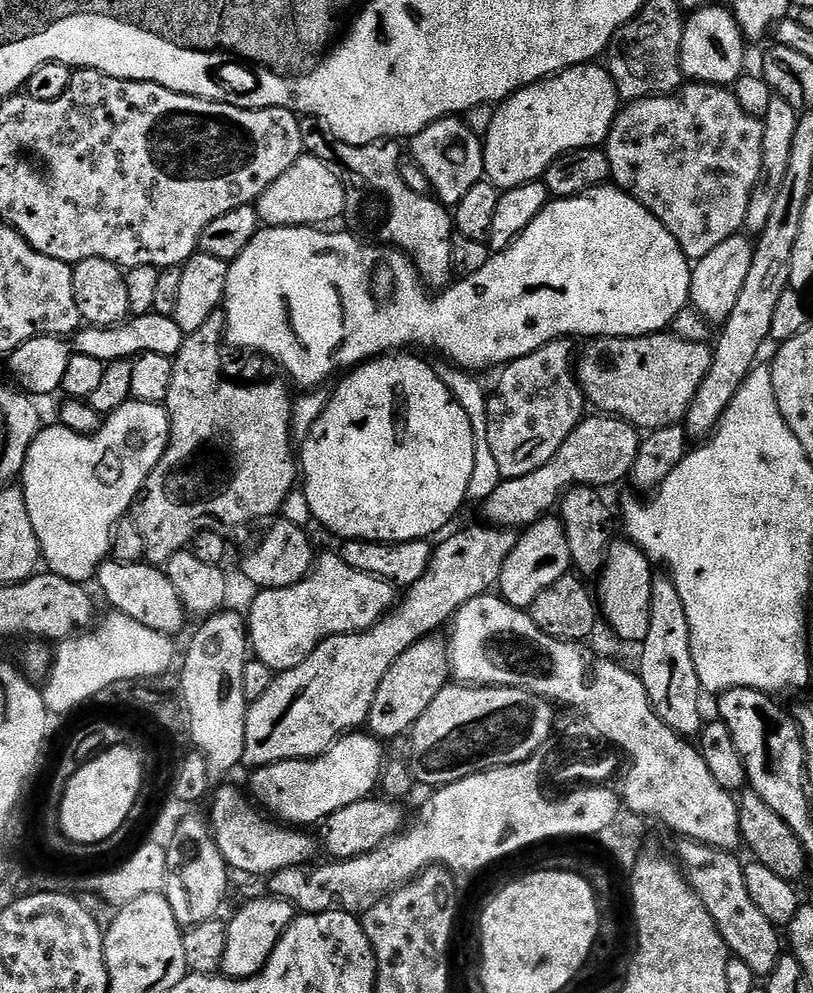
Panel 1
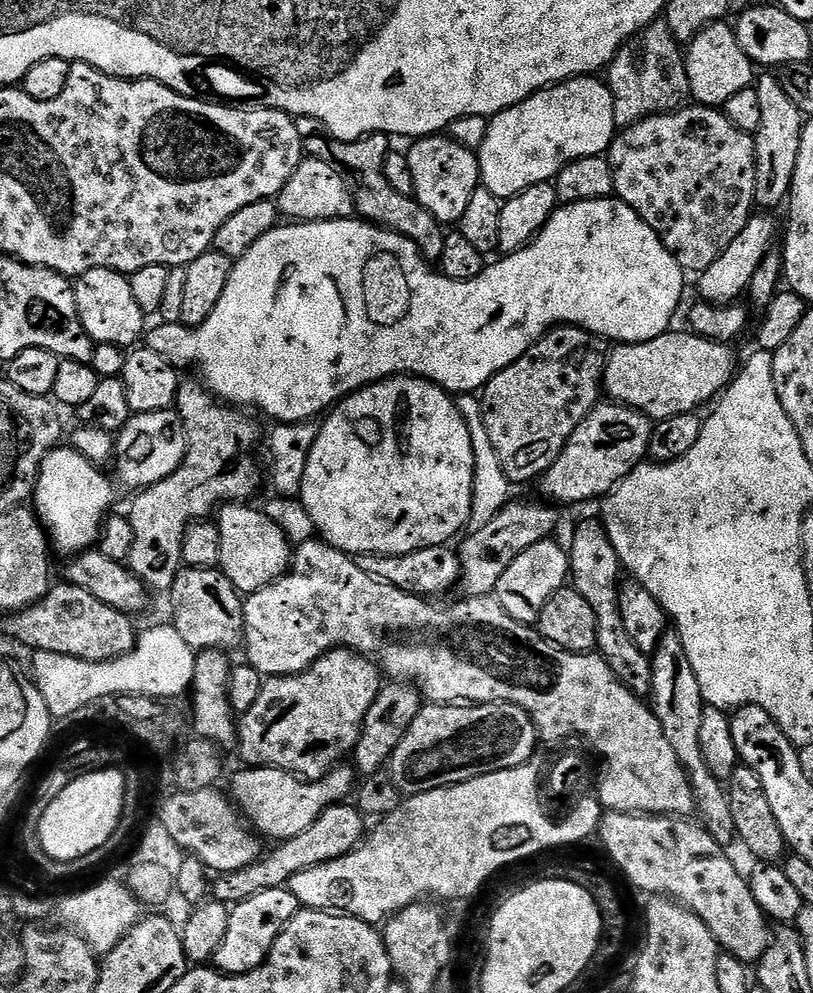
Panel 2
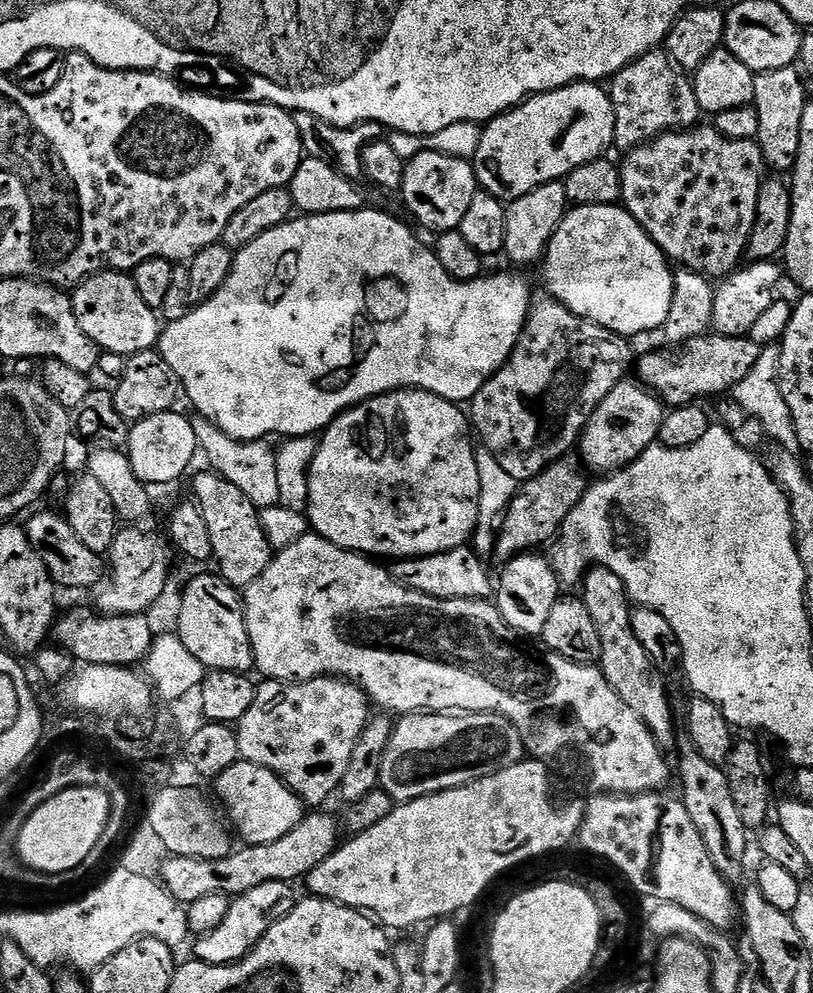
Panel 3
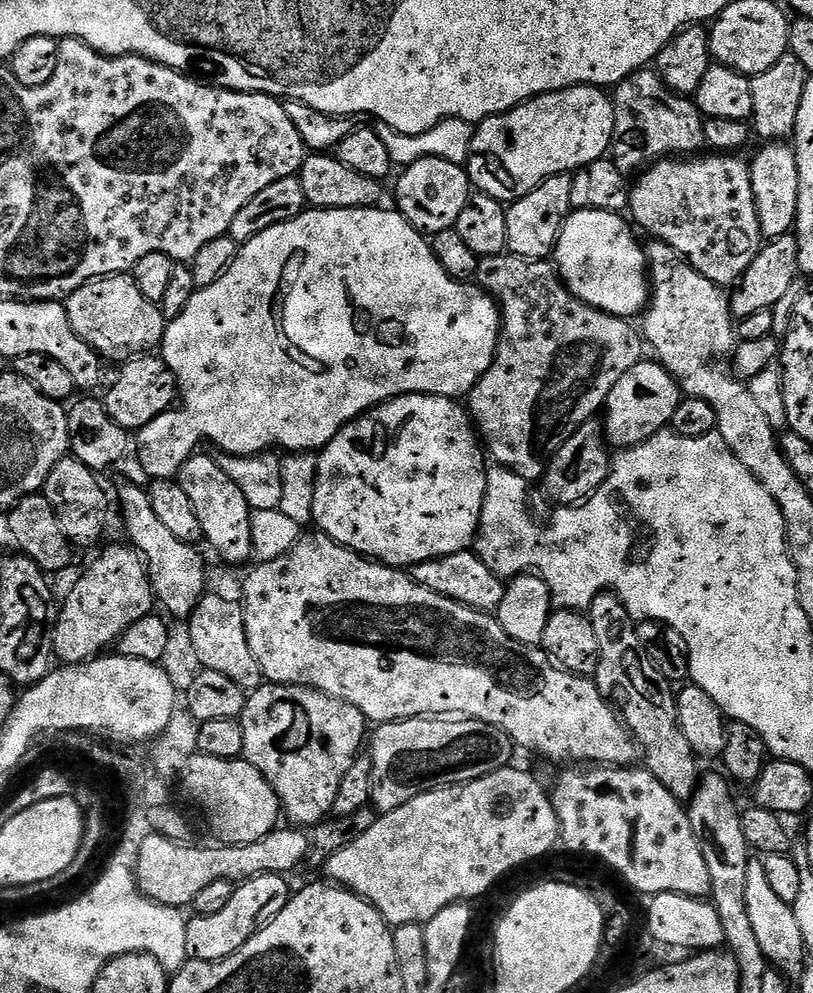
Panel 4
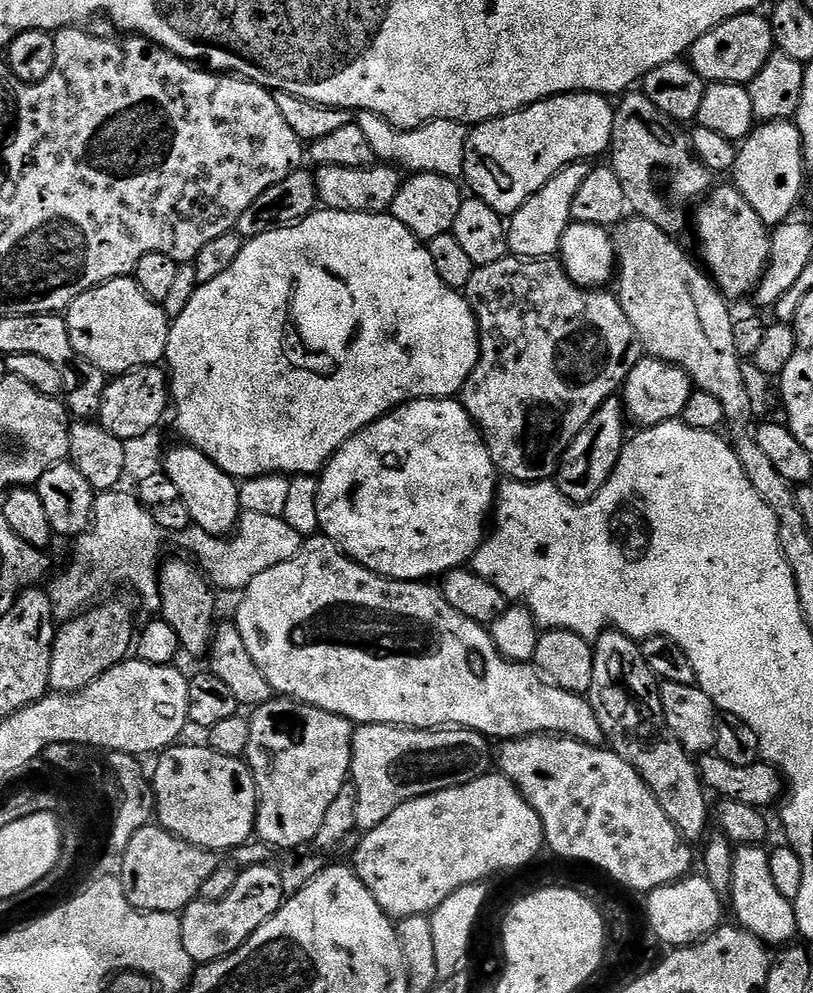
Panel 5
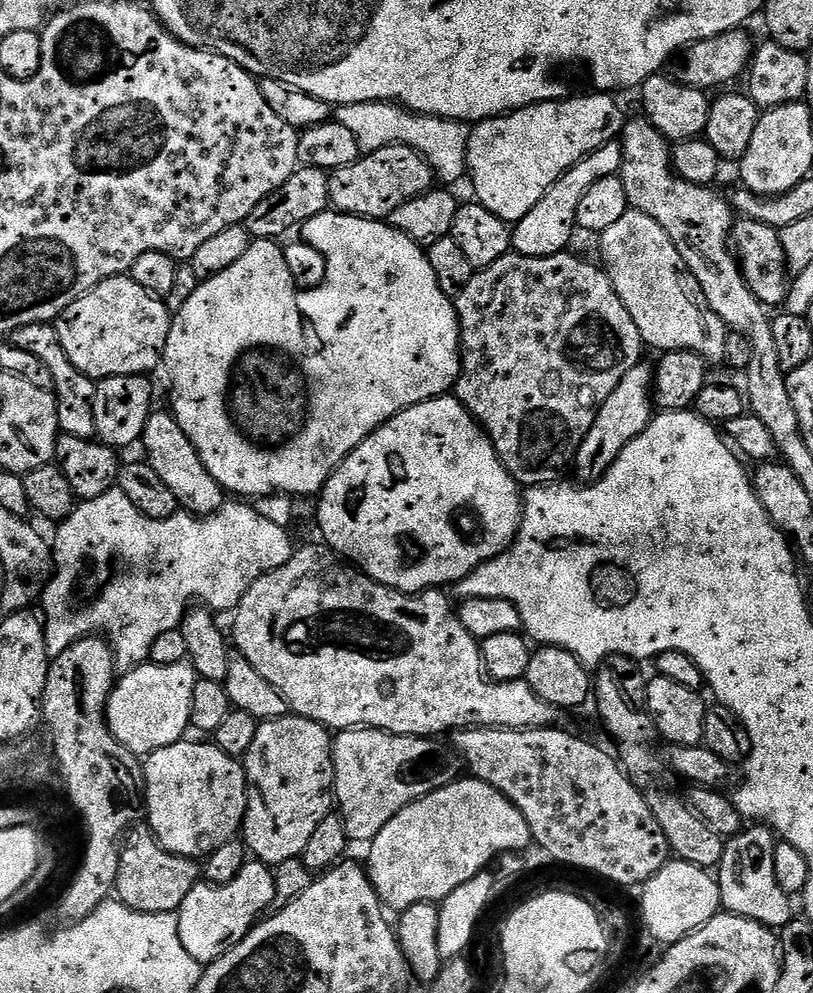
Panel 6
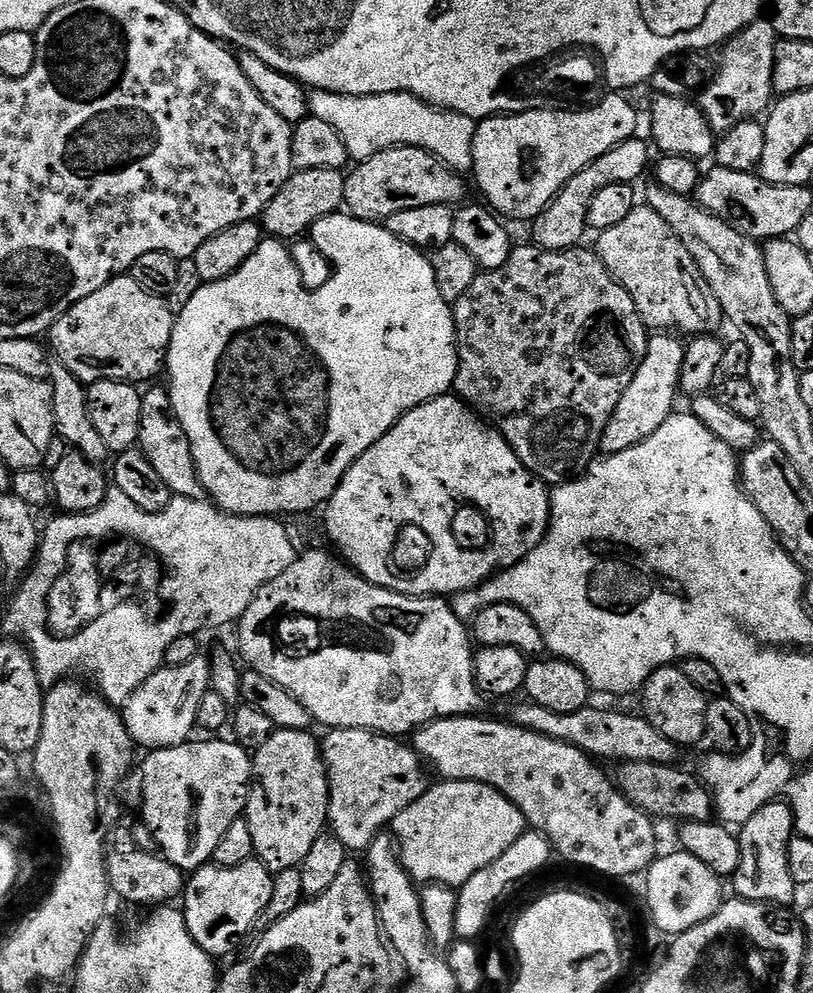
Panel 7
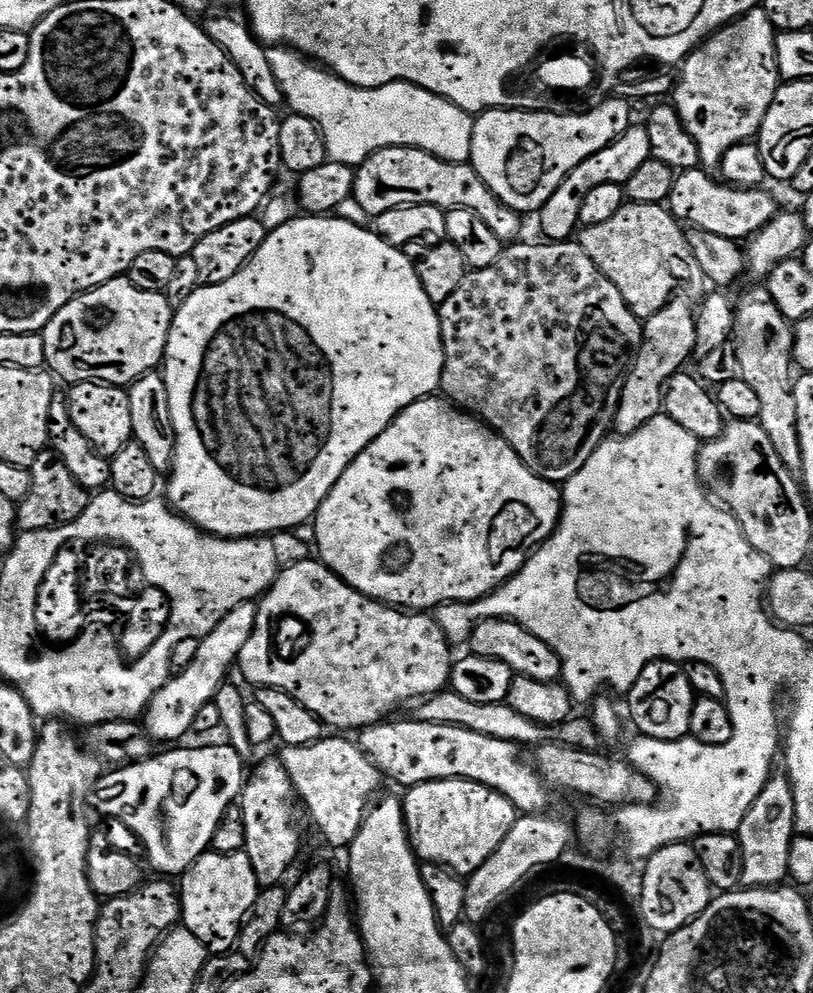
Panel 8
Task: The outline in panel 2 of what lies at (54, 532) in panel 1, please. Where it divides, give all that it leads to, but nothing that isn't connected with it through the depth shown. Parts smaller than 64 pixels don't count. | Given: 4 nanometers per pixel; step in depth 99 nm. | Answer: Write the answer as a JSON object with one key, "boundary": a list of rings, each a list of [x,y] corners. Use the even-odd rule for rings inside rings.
{"boundary":[[[171,411],[142,412],[133,415],[116,436],[114,468],[120,471],[122,483],[129,484],[132,490],[143,490],[149,484],[162,482],[162,478],[183,464],[187,449],[188,435],[184,433],[184,423],[174,418]],[[57,446],[44,458],[36,479],[34,511],[44,525],[51,547],[55,551],[57,548],[60,552],[68,552],[67,554],[79,554],[89,551],[99,541],[102,525],[113,511],[112,503],[116,500],[115,486],[100,472],[103,471],[97,465],[90,463],[71,446]]]}

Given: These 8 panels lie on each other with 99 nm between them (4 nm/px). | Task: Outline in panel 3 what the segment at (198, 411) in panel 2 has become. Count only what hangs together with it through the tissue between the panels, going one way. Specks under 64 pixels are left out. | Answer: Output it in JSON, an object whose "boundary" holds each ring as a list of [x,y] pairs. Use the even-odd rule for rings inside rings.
{"boundary":[[[124,526],[116,533],[114,546],[106,554],[110,571],[95,589],[97,613],[105,616],[138,616],[147,613],[168,588],[168,571],[172,568],[173,549],[163,535],[143,532],[140,526]]]}

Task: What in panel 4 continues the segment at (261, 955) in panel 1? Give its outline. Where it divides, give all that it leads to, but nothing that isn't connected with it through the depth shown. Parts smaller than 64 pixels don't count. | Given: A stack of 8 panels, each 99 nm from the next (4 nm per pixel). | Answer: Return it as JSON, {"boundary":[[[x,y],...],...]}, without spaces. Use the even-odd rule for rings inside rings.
{"boundary":[[[274,874],[245,880],[244,883],[233,887],[229,904],[223,910],[218,910],[218,914],[193,915],[186,930],[189,957],[215,964],[217,960],[225,960],[238,950],[242,950],[242,946],[246,946],[246,942],[250,942],[254,934],[261,932],[270,921],[278,918],[278,914],[282,914],[282,910],[286,910],[290,899],[286,881],[284,876]]]}

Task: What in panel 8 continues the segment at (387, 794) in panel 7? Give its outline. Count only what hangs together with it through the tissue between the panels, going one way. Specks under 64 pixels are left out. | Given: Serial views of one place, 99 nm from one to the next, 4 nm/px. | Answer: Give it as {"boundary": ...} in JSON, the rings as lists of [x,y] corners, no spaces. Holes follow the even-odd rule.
{"boundary":[[[328,734],[325,735],[323,740],[307,744],[301,748],[285,747],[283,749],[284,753],[279,753],[278,756],[279,760],[284,763],[284,768],[290,774],[295,795],[299,797],[303,805],[305,802],[308,806],[308,812],[312,815],[317,830],[324,835],[326,843],[333,844],[340,850],[347,849],[348,845],[354,842],[358,830],[364,824],[364,817],[368,815],[377,799],[376,791],[379,790],[380,778],[382,779],[382,772],[375,761],[360,748],[355,739],[347,740],[344,736],[347,735]]]}

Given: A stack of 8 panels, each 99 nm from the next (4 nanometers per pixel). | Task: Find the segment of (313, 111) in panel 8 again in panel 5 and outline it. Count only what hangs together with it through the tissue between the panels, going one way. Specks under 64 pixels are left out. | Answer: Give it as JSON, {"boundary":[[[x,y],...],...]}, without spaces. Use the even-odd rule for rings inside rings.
{"boundary":[[[360,112],[358,123],[381,161],[399,166],[405,173],[429,172],[459,181],[464,174],[464,155],[469,129],[453,120],[435,120],[421,128],[397,130],[372,112]]]}

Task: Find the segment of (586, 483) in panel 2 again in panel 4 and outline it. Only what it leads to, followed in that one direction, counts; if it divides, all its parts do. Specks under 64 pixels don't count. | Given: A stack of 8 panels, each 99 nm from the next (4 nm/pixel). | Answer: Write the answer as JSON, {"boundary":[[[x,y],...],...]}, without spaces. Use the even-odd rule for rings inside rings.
{"boundary":[[[644,358],[630,366],[630,370],[614,382],[614,390],[610,390],[608,401],[604,403],[602,423],[609,445],[616,450],[633,448],[665,431],[681,399],[680,385],[655,359]]]}

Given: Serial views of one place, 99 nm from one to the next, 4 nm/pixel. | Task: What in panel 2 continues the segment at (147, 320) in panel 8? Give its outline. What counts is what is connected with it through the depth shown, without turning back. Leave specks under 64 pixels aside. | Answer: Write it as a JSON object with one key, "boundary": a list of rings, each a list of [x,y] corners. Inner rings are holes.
{"boundary":[[[95,268],[86,270],[86,274],[75,277],[78,318],[84,327],[84,333],[96,344],[112,344],[118,350],[128,350],[141,343],[146,332],[146,317],[142,306],[130,290],[128,276],[116,272],[113,268]]]}

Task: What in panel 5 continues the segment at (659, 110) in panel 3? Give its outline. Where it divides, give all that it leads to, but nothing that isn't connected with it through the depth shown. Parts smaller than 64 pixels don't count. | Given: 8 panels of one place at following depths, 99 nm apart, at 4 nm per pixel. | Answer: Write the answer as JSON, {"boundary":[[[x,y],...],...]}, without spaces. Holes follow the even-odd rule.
{"boundary":[[[632,90],[627,93],[623,97],[624,100],[621,104],[617,103],[615,105],[616,109],[616,117],[614,118],[614,130],[612,131],[612,147],[610,149],[610,157],[612,156],[612,160],[610,160],[610,166],[614,171],[618,174],[618,178],[620,181],[624,183],[624,189],[626,190],[626,198],[628,199],[629,209],[637,217],[653,220],[662,231],[669,234],[676,234],[676,231],[680,228],[680,223],[684,220],[684,211],[691,209],[693,205],[697,203],[701,198],[708,195],[710,189],[714,184],[714,176],[713,173],[709,172],[707,168],[704,167],[703,164],[700,163],[699,160],[696,159],[691,147],[690,147],[690,136],[687,131],[683,132],[681,125],[677,123],[675,120],[671,120],[666,114],[662,114],[657,108],[654,106],[652,102],[648,98],[644,96],[643,91],[640,90]]]}

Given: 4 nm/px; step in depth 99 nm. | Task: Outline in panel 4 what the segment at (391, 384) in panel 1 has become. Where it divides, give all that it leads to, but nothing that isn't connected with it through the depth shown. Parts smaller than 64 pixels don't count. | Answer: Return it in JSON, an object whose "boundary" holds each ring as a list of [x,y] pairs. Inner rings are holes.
{"boundary":[[[396,396],[351,420],[318,456],[315,527],[335,544],[401,570],[465,551],[480,531],[486,452],[469,413],[446,396]]]}

